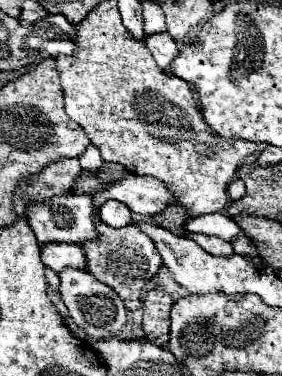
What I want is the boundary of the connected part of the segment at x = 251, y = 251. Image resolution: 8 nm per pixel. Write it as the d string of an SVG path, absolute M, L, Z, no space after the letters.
M239 234L239 236L235 236L229 244L233 246L233 250L235 250L237 254L241 254L241 256L251 256L251 258L255 258L255 262L259 264L259 254L255 252L255 246L251 244L251 240L247 240L247 236Z

